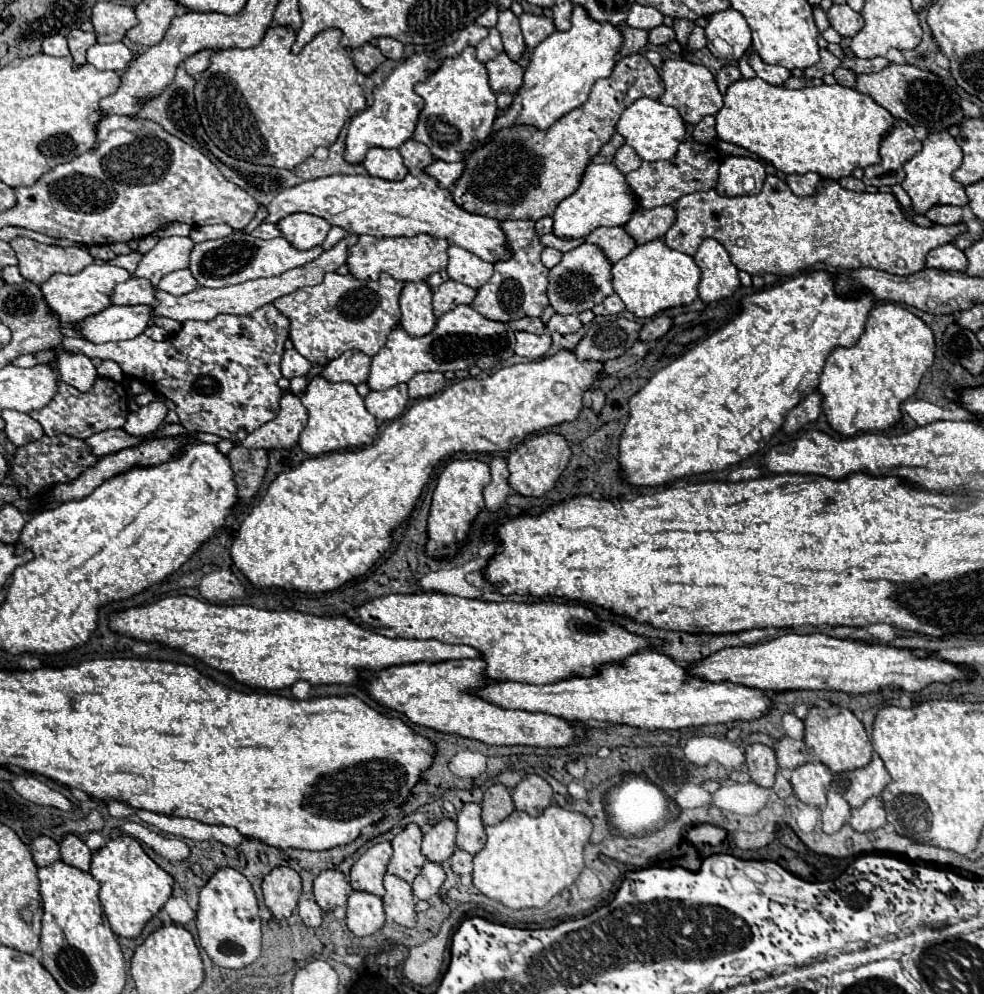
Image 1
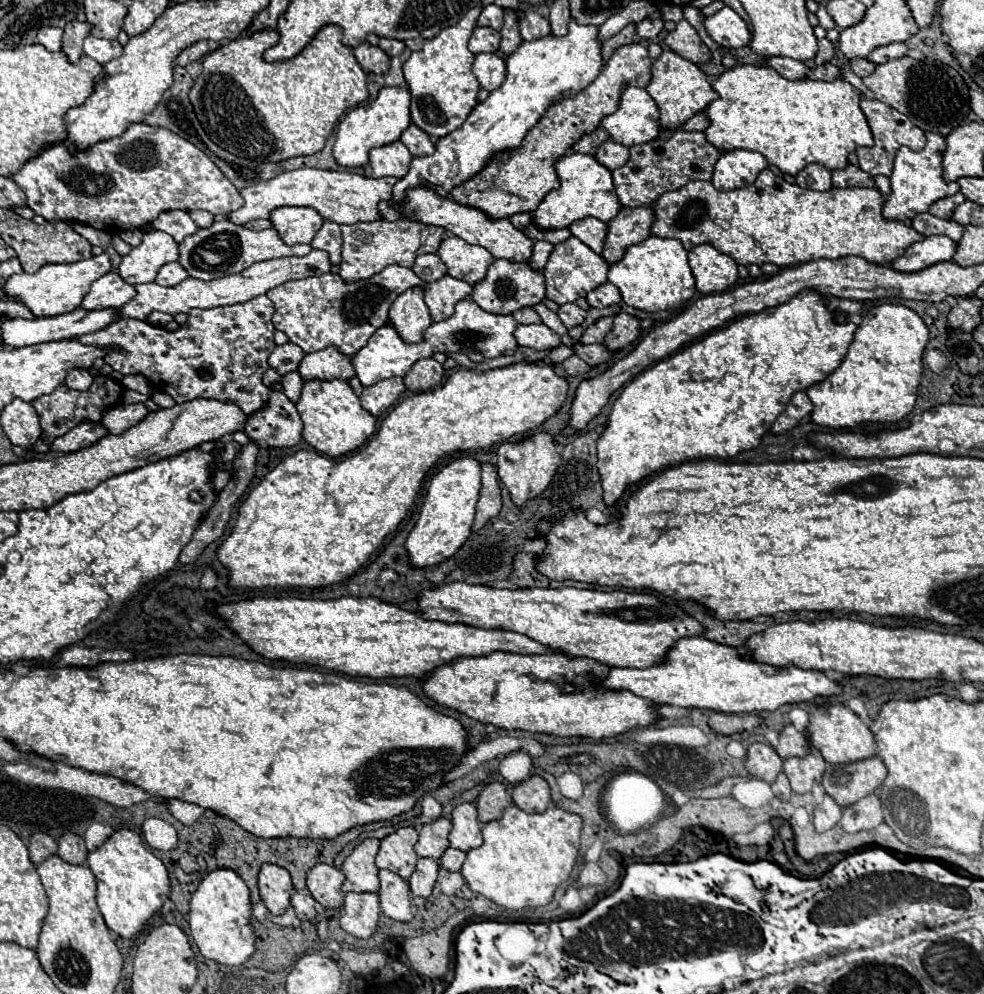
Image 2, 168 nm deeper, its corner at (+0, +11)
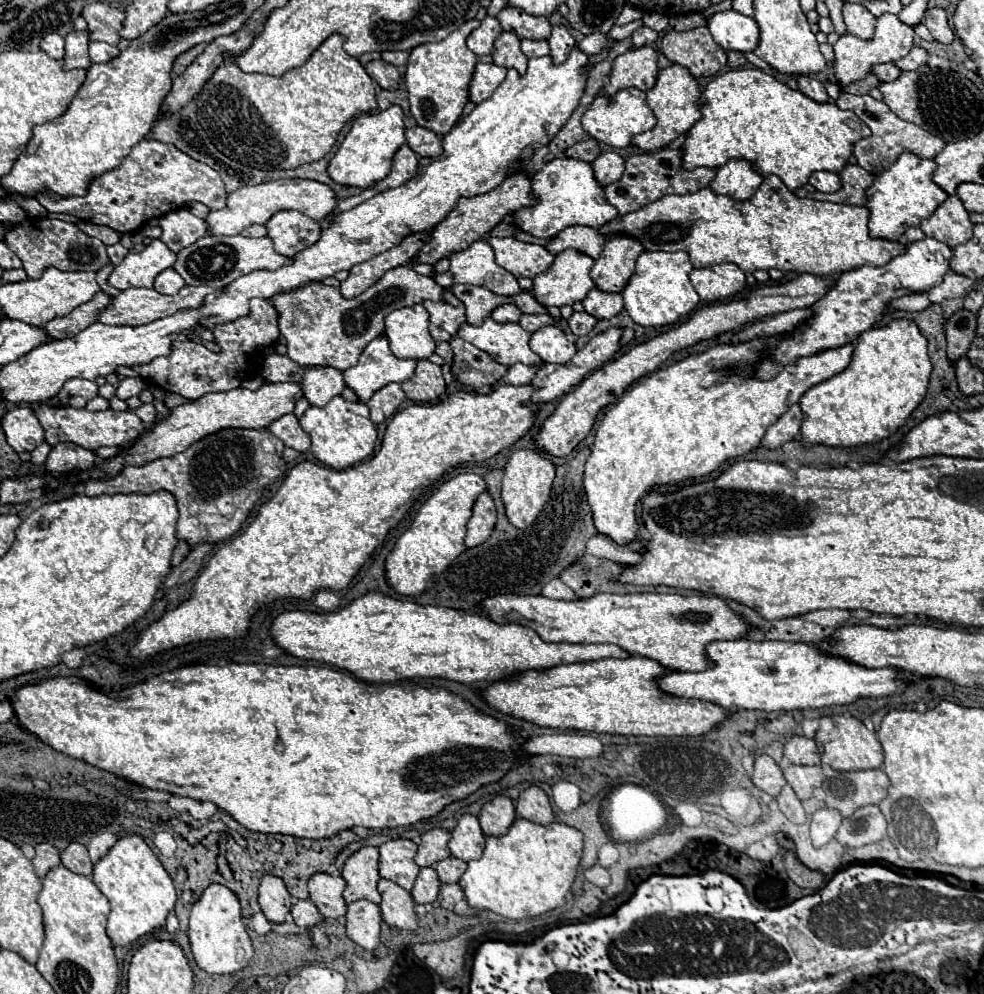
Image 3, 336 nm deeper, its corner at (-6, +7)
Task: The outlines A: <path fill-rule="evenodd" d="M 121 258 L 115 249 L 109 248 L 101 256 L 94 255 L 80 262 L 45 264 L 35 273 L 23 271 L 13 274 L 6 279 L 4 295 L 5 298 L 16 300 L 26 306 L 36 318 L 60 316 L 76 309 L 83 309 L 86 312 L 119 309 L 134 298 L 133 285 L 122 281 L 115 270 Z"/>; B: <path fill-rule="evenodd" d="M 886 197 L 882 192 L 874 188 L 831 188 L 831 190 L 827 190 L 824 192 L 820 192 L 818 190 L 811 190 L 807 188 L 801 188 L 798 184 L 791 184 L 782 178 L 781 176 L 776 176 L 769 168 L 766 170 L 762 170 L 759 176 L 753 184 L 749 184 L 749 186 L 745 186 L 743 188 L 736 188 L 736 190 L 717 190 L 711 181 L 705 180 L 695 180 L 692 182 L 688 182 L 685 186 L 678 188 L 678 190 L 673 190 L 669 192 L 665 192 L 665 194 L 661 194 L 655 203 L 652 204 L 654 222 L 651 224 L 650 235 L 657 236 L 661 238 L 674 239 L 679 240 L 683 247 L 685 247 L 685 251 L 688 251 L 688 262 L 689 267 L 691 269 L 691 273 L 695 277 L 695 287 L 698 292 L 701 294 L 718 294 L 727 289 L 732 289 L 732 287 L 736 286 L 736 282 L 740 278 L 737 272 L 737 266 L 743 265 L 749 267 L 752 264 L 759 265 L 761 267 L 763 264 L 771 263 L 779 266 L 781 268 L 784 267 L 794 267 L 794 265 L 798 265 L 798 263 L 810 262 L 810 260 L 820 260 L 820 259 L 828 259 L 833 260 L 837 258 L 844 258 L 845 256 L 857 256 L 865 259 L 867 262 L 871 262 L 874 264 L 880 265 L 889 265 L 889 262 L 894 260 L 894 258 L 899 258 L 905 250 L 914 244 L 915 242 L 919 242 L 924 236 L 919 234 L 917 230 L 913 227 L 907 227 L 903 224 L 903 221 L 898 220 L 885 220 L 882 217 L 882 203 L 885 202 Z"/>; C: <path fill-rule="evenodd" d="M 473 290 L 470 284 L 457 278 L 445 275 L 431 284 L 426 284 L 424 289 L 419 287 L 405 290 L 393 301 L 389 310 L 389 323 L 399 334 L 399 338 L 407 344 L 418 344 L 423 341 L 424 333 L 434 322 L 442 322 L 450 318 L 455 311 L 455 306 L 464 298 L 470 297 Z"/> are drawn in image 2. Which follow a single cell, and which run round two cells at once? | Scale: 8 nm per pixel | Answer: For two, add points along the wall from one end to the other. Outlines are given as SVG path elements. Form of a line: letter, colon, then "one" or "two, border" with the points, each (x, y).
A: two, border (114, 270), (103, 273), (90, 286), (90, 290), (81, 299), (78, 308)
B: two, border (688, 251), (701, 243), (709, 243), (719, 251), (726, 253), (738, 264)
C: two, border (424, 289), (424, 303), (433, 322)

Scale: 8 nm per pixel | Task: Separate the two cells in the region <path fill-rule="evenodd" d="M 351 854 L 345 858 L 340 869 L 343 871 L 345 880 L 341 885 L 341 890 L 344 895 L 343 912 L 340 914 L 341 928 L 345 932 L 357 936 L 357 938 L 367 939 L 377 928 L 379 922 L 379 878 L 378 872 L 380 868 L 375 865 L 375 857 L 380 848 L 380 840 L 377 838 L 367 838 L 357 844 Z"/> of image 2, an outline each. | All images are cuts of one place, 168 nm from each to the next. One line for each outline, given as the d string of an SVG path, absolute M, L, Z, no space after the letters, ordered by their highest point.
M367 838L354 848L340 867L345 876L341 885L343 895L348 892L378 893L380 868L375 865L375 857L380 848L380 840Z
M348 892L344 895L343 912L340 914L341 928L345 932L367 939L379 922L379 895L371 892Z

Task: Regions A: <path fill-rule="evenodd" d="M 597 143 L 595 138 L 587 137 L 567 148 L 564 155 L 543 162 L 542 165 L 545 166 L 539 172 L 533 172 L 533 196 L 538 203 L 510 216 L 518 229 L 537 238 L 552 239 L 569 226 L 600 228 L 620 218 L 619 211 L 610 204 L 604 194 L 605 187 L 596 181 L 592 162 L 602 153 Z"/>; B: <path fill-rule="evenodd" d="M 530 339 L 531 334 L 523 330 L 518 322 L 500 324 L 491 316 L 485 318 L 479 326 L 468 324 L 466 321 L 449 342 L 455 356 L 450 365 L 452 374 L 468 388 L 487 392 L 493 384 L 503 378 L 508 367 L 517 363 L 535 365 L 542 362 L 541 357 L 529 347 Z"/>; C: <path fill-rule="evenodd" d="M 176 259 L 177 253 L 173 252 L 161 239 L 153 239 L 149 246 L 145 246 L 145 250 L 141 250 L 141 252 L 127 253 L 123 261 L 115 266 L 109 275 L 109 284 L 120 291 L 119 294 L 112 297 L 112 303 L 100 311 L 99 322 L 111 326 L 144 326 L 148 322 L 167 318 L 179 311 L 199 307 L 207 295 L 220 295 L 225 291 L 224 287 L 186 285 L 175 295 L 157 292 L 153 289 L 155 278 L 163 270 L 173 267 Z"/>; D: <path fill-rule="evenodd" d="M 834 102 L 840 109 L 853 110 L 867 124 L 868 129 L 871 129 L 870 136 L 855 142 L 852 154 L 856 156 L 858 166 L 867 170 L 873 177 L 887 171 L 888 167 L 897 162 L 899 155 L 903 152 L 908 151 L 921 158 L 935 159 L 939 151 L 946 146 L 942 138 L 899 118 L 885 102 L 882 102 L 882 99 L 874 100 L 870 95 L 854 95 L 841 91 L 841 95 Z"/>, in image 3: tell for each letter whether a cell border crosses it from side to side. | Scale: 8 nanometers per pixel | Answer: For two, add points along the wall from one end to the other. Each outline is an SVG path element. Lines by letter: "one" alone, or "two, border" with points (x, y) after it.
A: two, border (564, 155), (583, 159), (591, 163)
B: two, border (456, 336), (486, 351), (496, 361), (503, 363), (507, 367)
C: two, border (152, 288), (133, 286), (120, 291)
D: one

